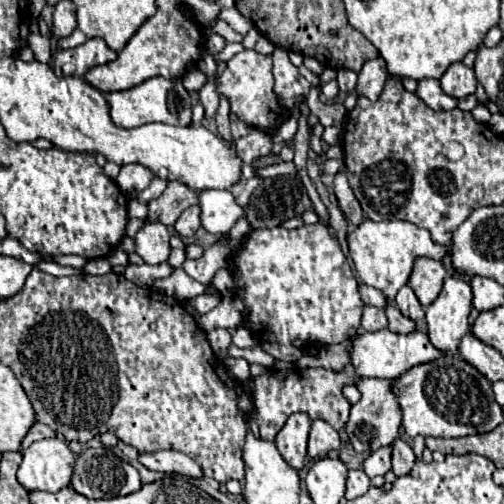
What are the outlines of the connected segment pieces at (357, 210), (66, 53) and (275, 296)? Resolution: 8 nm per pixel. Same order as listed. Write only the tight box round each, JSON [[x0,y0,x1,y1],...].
[[334,172,364,226],[54,38,118,76],[232,222,362,348]]

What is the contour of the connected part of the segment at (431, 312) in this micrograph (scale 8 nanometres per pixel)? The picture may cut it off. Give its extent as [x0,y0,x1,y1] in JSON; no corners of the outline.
[426,276,472,352]

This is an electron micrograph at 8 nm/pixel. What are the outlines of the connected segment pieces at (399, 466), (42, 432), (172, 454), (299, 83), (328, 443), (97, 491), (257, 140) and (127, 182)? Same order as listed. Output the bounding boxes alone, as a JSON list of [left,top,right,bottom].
[[392,438,416,476],[22,422,56,450],[138,450,204,478],[274,48,310,110],[308,420,340,458],[70,448,140,498],[236,128,272,172],[116,164,154,192]]

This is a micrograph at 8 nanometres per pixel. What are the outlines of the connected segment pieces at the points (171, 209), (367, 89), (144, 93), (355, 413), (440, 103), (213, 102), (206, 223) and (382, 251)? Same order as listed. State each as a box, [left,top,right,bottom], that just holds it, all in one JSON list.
[[148,180,198,226],[356,58,386,100],[106,76,192,128],[346,378,402,454],[416,80,458,110],[200,82,218,118],[200,190,244,236],[348,218,450,302]]

